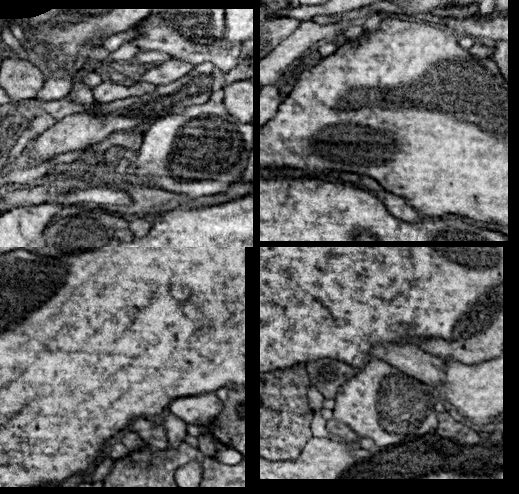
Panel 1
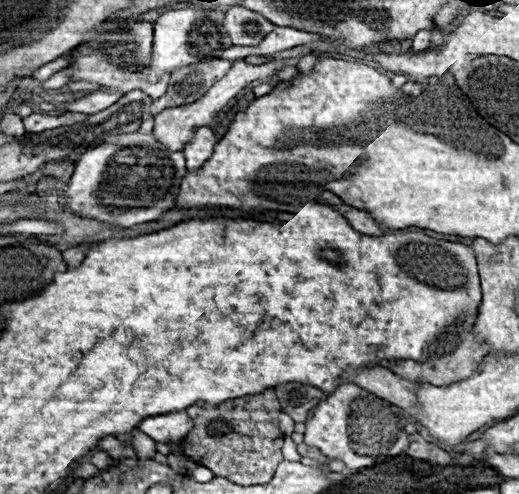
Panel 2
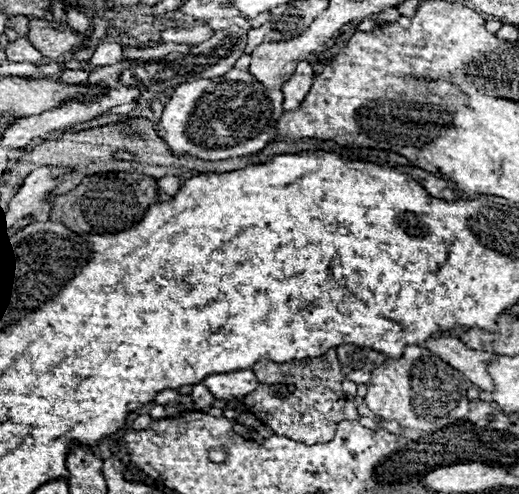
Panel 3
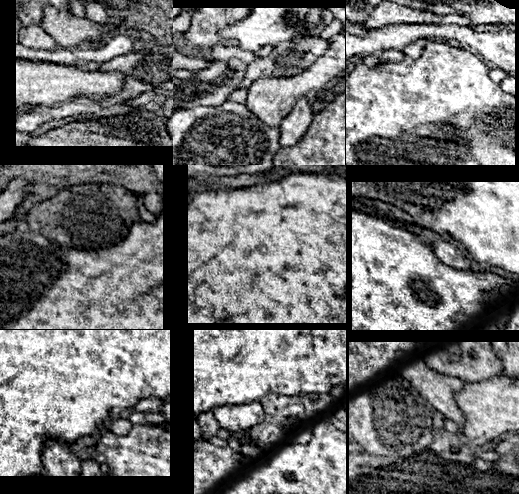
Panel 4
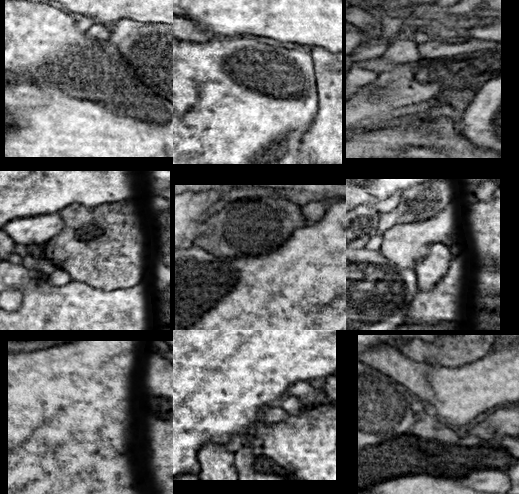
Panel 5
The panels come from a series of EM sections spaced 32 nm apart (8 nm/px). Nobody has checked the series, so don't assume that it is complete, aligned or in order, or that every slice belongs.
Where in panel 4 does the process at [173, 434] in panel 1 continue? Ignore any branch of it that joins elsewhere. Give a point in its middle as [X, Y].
[210, 426]

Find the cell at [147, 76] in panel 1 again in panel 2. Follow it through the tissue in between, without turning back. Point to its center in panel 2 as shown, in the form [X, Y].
[98, 101]

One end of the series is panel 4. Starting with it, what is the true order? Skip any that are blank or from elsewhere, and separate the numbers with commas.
4, 3, 5, 2, 1

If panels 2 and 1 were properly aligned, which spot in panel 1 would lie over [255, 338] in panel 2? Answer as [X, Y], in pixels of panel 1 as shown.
[287, 313]

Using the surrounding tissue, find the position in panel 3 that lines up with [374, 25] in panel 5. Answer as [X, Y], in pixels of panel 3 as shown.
[86, 26]

